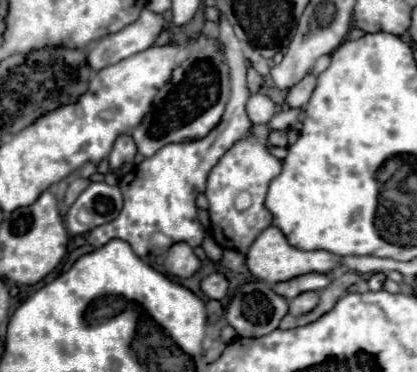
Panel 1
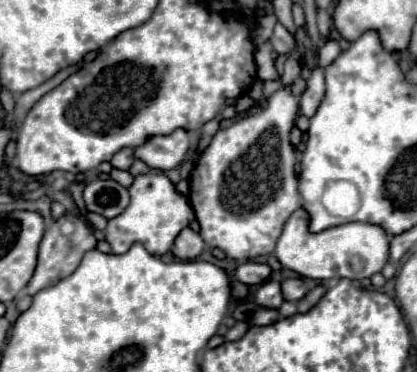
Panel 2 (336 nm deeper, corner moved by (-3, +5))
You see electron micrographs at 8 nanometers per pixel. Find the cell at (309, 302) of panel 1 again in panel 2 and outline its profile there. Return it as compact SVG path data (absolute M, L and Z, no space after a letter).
M286 279L282 283L282 295L286 301L300 301L308 293L308 287L302 279Z

